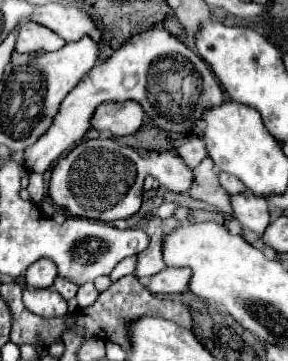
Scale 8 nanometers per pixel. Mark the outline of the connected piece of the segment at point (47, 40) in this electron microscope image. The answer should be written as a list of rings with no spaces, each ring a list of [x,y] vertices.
[[[24,21],[18,27],[18,39],[16,39],[16,51],[18,53],[36,53],[40,49],[44,51],[58,51],[64,47],[64,39],[60,39],[54,31],[50,31],[44,25],[38,25],[34,21]]]

